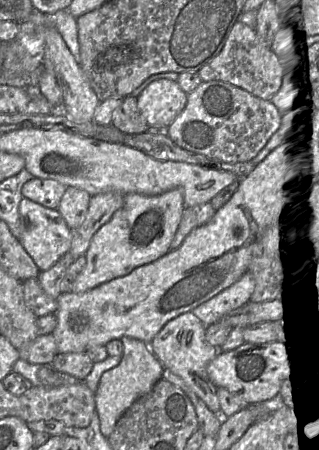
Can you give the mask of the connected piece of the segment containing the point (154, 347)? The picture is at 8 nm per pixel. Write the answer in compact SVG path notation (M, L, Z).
M191 311L167 322L152 339L149 346L164 368L180 377L203 400L213 413L220 410L218 387L207 374L208 364L220 353L205 338L206 326Z

